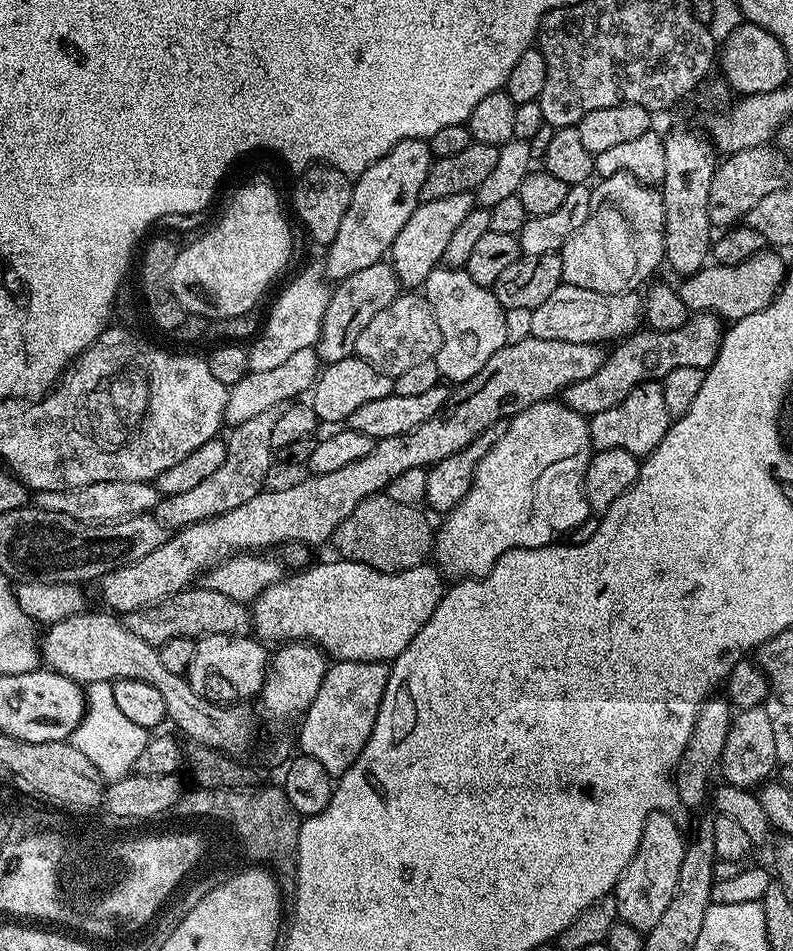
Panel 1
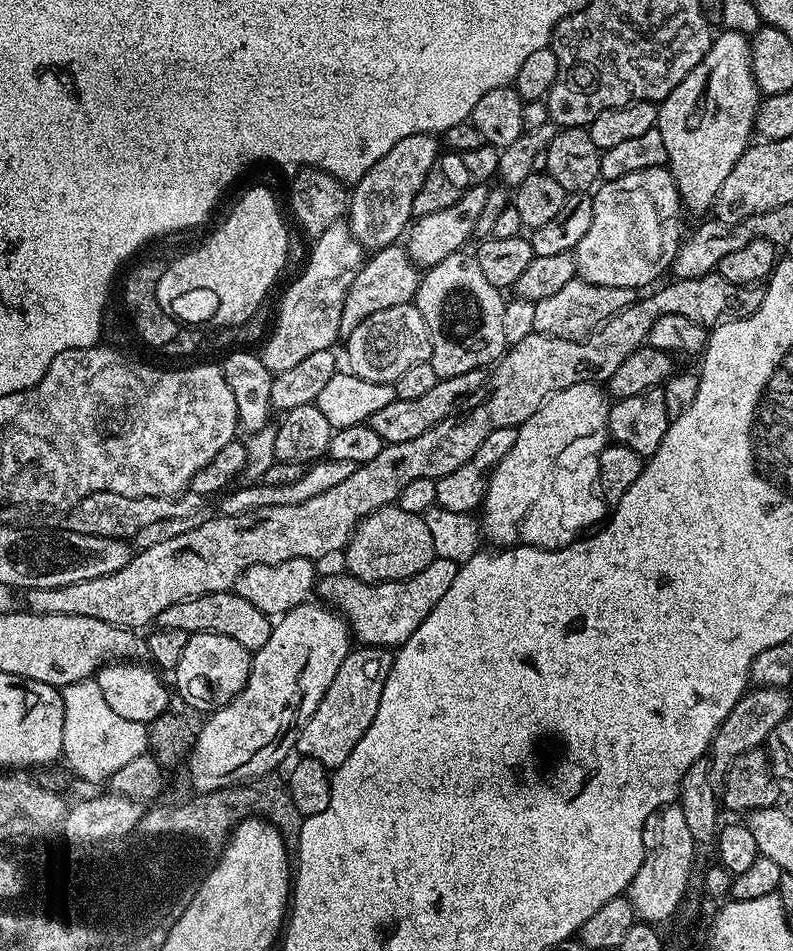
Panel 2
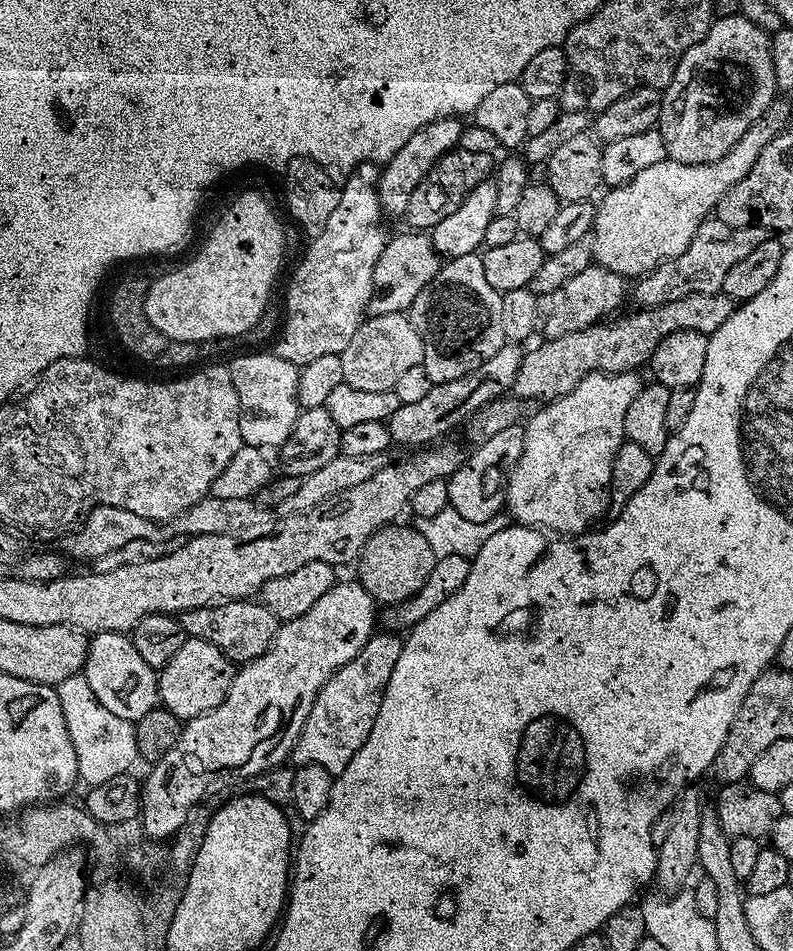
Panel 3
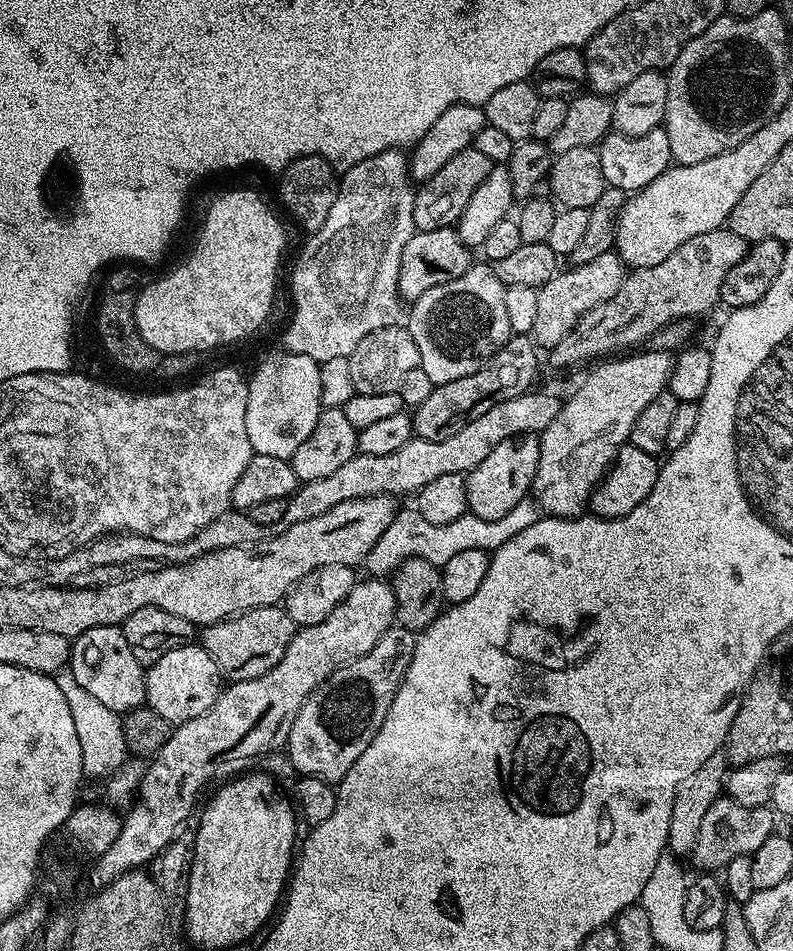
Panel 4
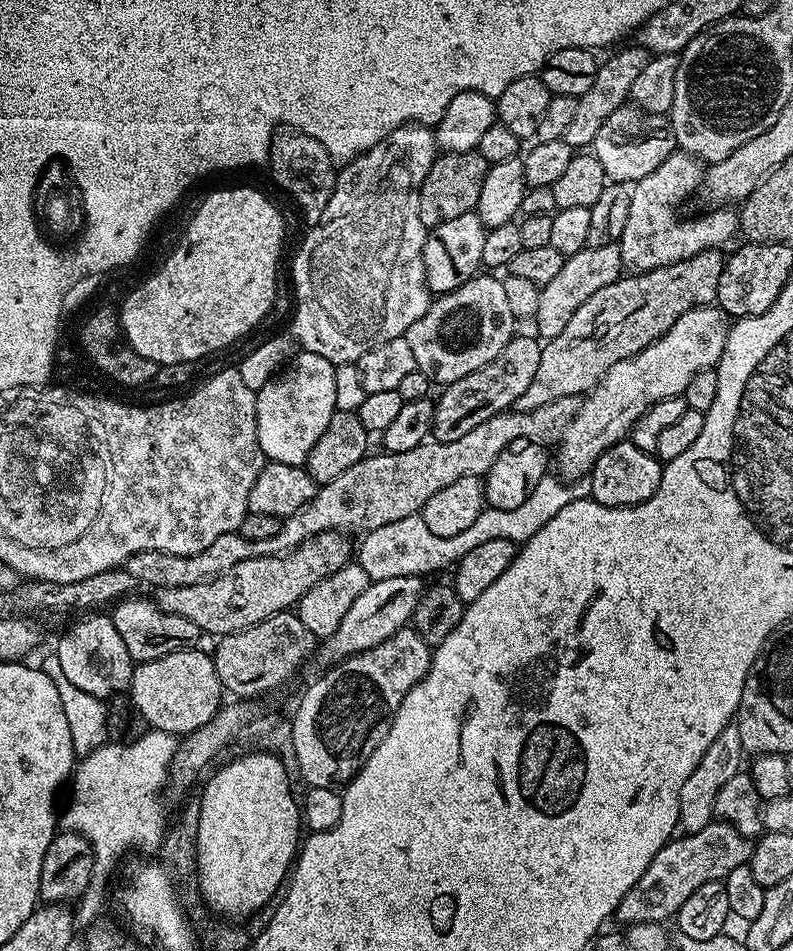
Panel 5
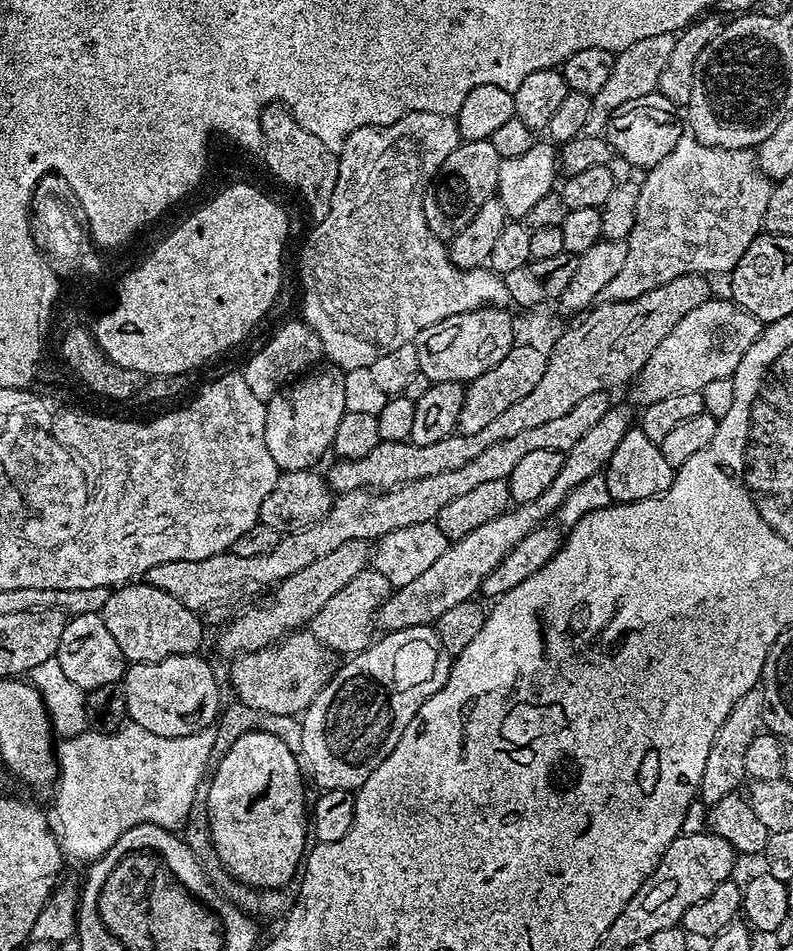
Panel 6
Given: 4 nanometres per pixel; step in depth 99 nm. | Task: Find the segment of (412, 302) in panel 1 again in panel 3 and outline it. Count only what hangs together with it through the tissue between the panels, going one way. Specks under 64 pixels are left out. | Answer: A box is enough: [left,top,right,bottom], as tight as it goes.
[339,313,424,392]

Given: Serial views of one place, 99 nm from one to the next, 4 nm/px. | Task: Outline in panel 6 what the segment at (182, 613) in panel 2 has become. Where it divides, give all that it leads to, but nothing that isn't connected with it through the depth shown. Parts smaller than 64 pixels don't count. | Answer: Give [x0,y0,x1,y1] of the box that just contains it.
[228,630,338,717]

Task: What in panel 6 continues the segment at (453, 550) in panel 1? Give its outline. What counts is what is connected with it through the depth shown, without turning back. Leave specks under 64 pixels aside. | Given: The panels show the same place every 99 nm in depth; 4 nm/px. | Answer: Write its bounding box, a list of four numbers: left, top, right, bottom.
[632,298,762,406]

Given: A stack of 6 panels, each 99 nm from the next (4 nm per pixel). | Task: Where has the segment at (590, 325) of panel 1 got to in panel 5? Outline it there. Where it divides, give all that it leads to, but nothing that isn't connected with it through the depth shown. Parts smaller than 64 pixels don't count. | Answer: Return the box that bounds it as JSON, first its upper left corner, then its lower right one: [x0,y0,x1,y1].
[534,242,624,341]

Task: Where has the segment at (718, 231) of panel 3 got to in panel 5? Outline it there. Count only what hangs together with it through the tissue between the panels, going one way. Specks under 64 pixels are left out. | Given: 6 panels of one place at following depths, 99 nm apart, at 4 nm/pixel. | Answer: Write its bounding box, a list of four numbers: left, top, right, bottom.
[515,248,725,412]

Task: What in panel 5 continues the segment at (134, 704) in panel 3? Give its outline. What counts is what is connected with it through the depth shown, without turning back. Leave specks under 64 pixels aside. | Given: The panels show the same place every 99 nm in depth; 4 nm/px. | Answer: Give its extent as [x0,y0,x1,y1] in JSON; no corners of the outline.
[54,614,134,698]

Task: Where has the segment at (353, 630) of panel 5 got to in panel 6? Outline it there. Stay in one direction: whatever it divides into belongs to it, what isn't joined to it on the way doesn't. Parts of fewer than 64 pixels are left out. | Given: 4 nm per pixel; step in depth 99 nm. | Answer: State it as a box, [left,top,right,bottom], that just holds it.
[375,407,632,633]

